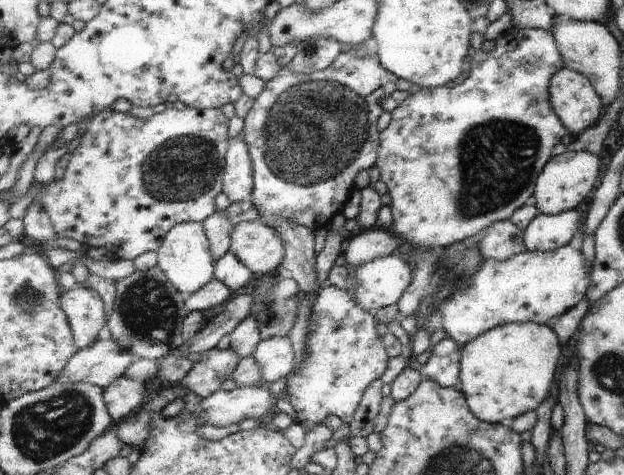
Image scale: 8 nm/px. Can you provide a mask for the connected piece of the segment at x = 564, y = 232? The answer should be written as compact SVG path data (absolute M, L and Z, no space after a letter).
M570 210L561 214L539 213L525 229L525 244L528 250L553 252L568 246L578 230L583 229L580 213Z

